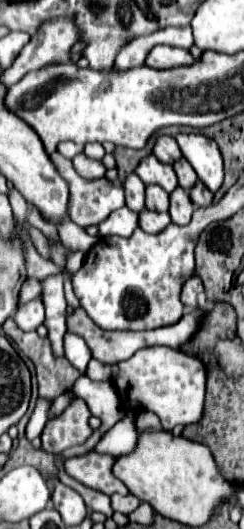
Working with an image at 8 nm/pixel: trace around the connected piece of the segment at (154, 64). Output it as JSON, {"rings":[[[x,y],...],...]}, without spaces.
{"rings":[[[155,46],[147,54],[147,66],[157,70],[169,70],[169,68],[191,66],[191,64],[195,64],[195,58],[191,56],[191,52],[175,46]]]}

